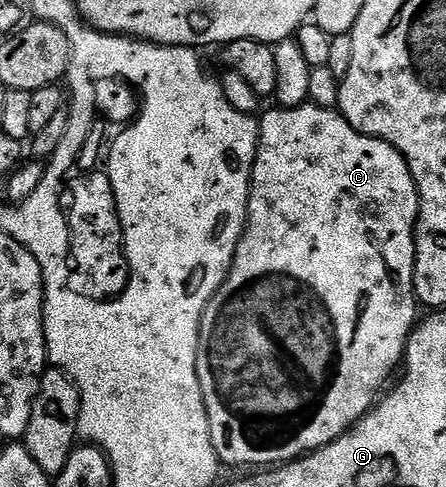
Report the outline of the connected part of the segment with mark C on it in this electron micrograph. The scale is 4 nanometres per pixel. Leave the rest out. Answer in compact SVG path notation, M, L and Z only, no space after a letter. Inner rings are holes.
M307 101L300 107L275 106L273 110L268 112L266 116L263 114L258 119L258 152L254 158L254 168L250 174L250 200L246 206L246 229L242 232L242 239L234 254L234 264L230 266L230 272L224 281L224 285L220 285L220 289L204 309L200 321L200 337L198 338L198 352L196 353L196 373L200 377L200 389L208 413L212 445L223 464L231 463L234 467L250 467L246 469L266 469L271 465L281 465L291 463L294 459L301 459L302 456L309 455L311 451L319 451L322 447L327 447L329 443L340 438L345 431L349 431L354 424L359 423L366 412L375 406L376 400L383 390L381 387L389 381L390 374L394 370L396 370L395 372L399 370L406 354L406 342L410 340L410 332L416 326L414 318L417 317L418 311L420 312L420 304L414 297L414 233L418 221L418 190L416 189L416 181L408 169L408 161L404 161L404 157L396 148L388 145L388 141L352 129L352 125L348 125L346 118L337 109L317 107L314 103Z

